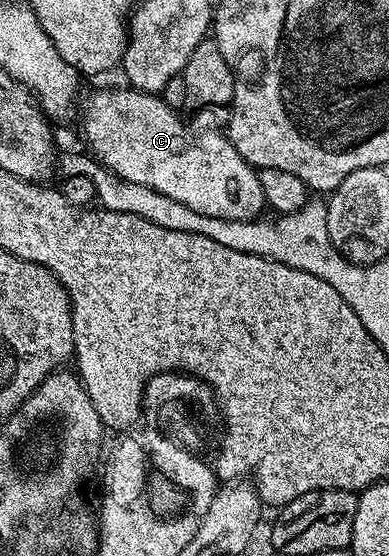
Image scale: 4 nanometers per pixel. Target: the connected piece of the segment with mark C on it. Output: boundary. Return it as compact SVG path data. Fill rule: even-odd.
M129 86L121 87L102 88L92 93L82 108L82 132L90 147L87 148L89 155L120 178L148 186L148 190L156 190L188 206L188 210L196 210L196 214L229 220L253 220L263 215L262 208L265 209L267 203L258 181L258 172L240 158L229 138L218 132L202 132L193 136L178 121L179 113L166 105L161 95L138 92Z

